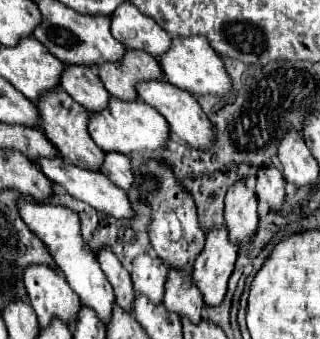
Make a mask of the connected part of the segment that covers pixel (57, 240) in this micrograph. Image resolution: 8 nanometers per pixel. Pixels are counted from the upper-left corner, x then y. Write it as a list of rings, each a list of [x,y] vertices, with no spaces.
[[[24,198],[18,200],[18,210],[22,214],[22,220],[30,226],[30,230],[34,230],[44,240],[44,244],[50,248],[58,268],[64,272],[70,288],[80,296],[82,304],[90,306],[102,322],[110,322],[112,308],[114,308],[114,302],[116,302],[114,290],[112,290],[110,282],[106,280],[104,272],[100,270],[100,264],[98,264],[96,256],[92,254],[92,250],[84,244],[84,240],[80,236],[78,216],[64,206],[36,204],[36,202],[26,202]]]

